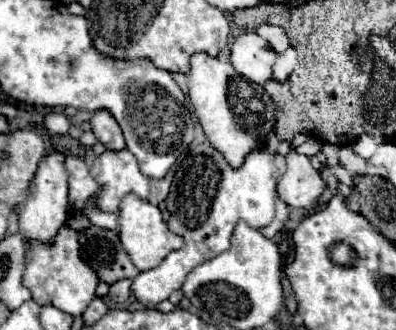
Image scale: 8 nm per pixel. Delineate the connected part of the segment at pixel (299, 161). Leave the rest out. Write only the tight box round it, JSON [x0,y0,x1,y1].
[277,148,327,208]

